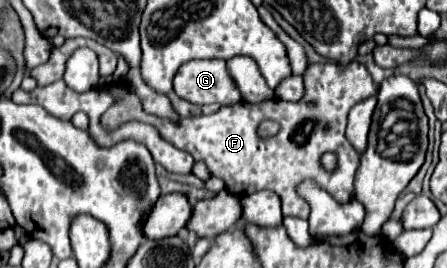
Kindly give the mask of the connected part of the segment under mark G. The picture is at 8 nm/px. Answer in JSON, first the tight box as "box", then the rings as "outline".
{"box":[173,60,242,104],"outline":[[[190,60],[186,62],[173,80],[173,90],[180,96],[186,98],[188,102],[194,104],[236,104],[242,100],[242,94],[238,92],[236,82],[232,80],[228,68],[226,68],[226,60]]]}

